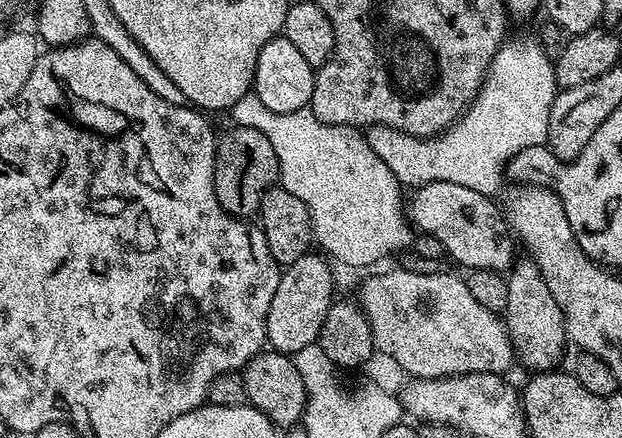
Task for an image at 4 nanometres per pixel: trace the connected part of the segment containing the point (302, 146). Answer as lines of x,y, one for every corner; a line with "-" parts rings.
255,93
243,95
231,107
231,115
235,126
258,129
270,137
270,145
278,153
279,186
310,209
315,242
321,243
333,260
348,267
368,267
391,251
403,252
413,246
414,228
406,214
402,185
357,128
318,121
310,109
274,113

